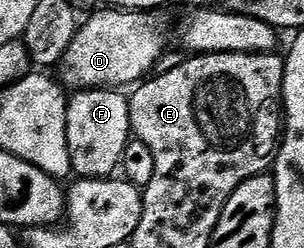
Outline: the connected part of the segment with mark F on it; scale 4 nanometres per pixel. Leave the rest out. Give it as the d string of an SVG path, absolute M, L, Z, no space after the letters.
M119 89L80 90L68 99L68 139L72 169L84 180L111 178L121 169L124 153L133 137L129 99Z

